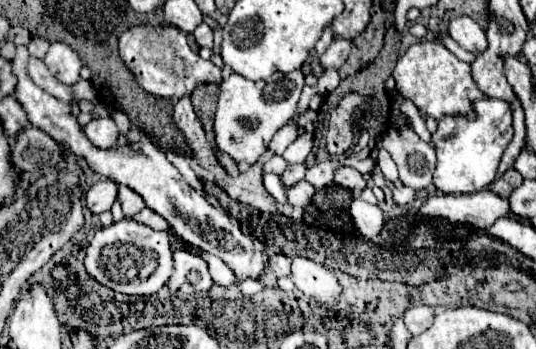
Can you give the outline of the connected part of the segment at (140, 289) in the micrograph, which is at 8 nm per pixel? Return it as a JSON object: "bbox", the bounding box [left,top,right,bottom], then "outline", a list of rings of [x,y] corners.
{"bbox":[86,219,172,295],"outline":[[[132,219],[98,229],[86,247],[86,273],[100,285],[126,295],[156,295],[172,275],[172,251],[166,231],[154,231]]]}

